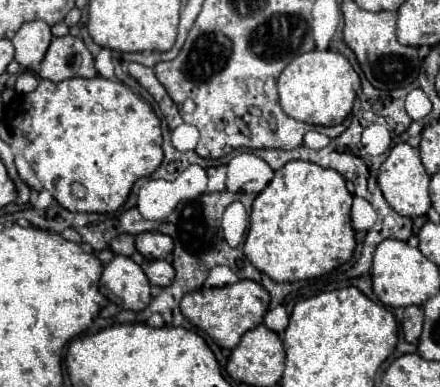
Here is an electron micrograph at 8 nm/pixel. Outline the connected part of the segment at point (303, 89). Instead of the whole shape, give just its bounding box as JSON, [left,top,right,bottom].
[277,49,361,127]

